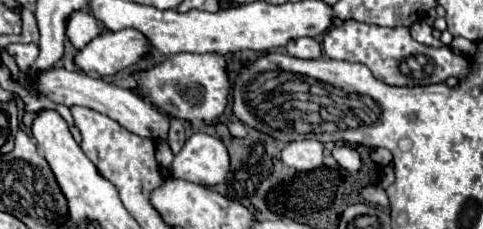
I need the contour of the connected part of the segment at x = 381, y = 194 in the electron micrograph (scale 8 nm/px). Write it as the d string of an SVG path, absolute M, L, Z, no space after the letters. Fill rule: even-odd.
M377 184L365 186L365 188L361 190L361 196L363 196L367 202L377 204L377 206L381 206L381 208L387 208L387 206L389 206L389 198L387 198L385 190L383 190L381 186L377 186Z

